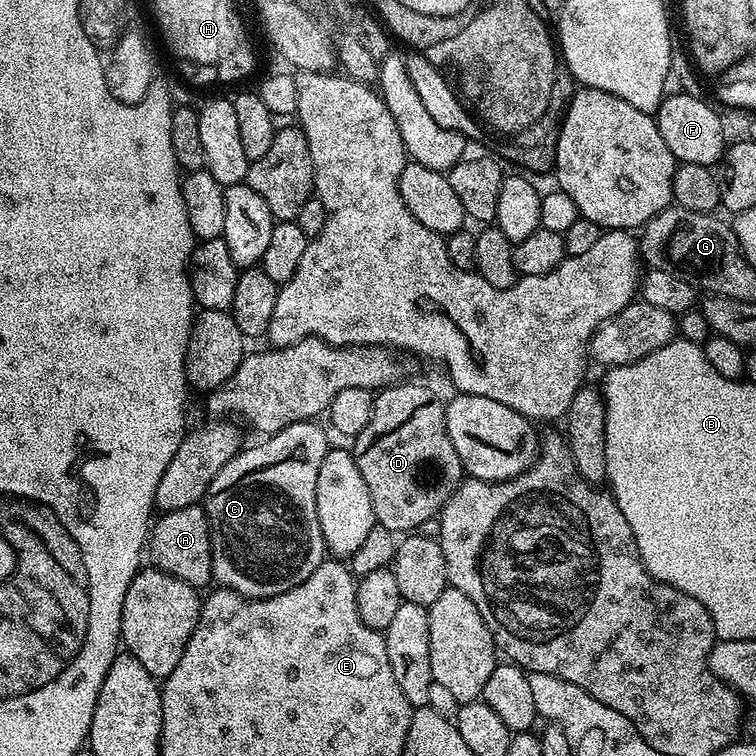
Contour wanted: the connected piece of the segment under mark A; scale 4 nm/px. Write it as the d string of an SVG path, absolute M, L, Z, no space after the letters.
M200 504L157 515L148 534L146 552L149 557L152 555L151 563L155 567L192 588L204 590L213 583L212 527L208 525L208 514Z

